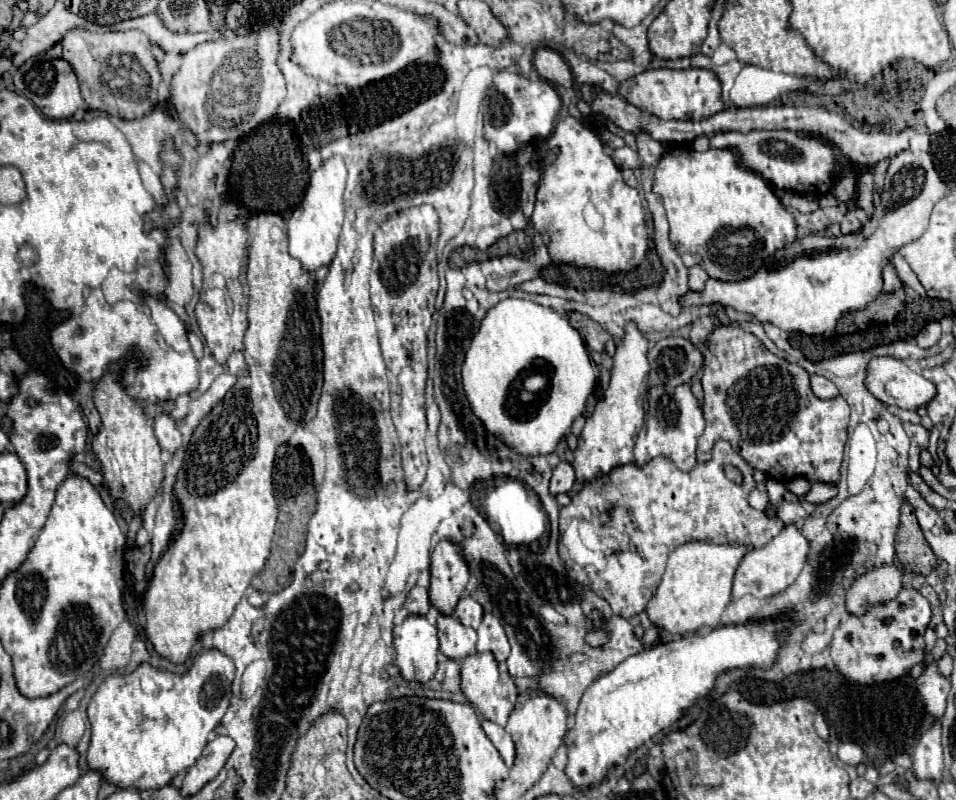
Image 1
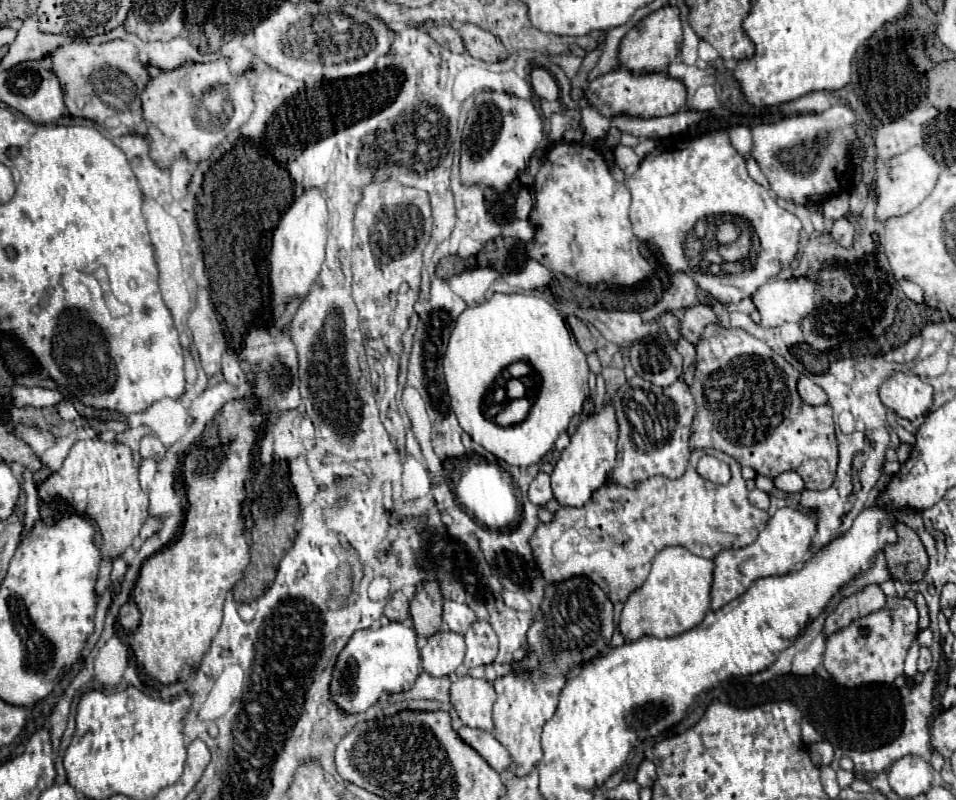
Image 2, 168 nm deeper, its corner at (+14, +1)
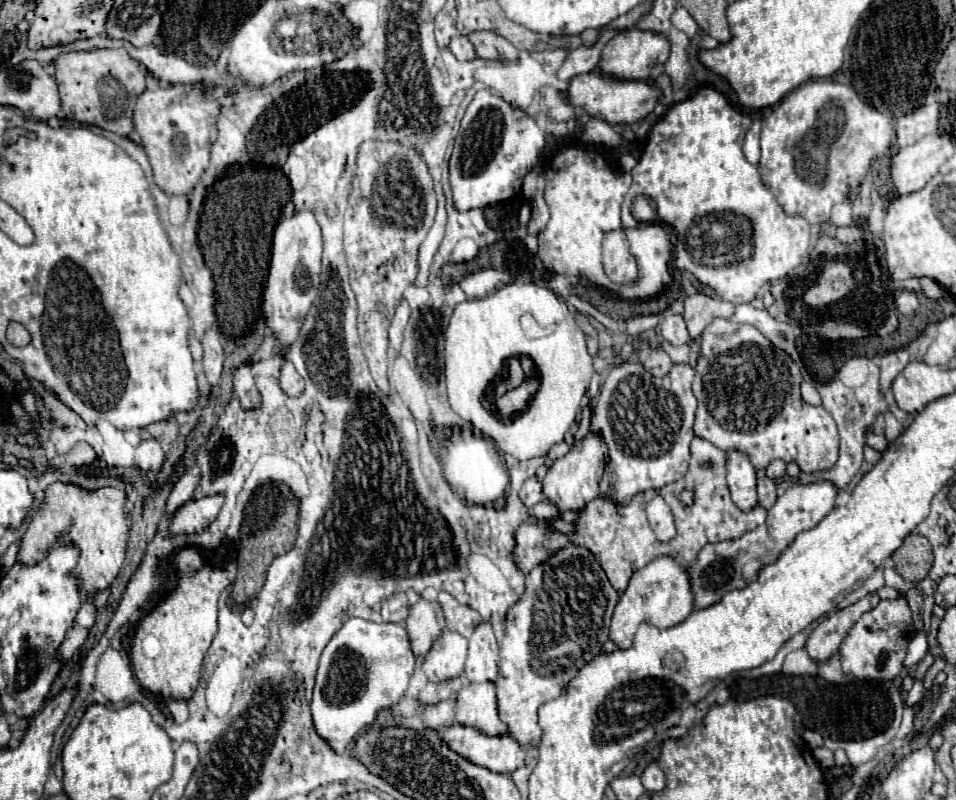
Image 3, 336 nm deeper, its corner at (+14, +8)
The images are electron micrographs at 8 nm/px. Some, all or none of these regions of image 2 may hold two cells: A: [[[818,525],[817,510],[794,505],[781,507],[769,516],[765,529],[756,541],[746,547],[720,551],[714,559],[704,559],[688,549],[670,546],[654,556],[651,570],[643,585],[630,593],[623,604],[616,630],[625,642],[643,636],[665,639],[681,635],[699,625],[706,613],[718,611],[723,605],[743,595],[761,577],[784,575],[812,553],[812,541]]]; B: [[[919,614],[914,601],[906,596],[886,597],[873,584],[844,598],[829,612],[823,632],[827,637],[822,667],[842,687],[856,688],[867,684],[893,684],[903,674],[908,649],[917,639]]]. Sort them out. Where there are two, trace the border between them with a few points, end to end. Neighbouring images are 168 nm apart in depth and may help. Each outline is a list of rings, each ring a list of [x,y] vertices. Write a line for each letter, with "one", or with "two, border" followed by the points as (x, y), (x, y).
A: two, border (712, 560), (712, 579), (709, 588), (710, 606)
B: two, border (887, 598), (883, 606), (878, 610), (852, 620), (845, 627), (827, 637)

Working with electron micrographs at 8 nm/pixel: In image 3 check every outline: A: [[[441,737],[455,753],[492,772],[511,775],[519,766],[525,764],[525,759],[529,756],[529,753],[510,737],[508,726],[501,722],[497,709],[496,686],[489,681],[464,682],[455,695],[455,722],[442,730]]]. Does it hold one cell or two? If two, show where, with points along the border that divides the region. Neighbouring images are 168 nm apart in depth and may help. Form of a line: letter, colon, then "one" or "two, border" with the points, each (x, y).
A: two, border (455, 722), (477, 727), (484, 733), (491, 735), (507, 733)

